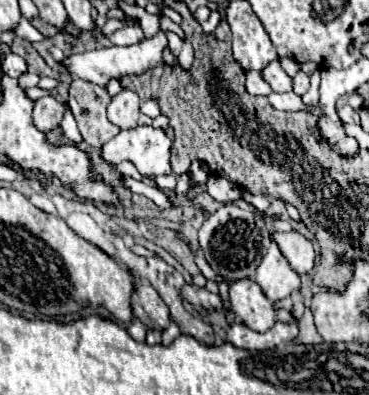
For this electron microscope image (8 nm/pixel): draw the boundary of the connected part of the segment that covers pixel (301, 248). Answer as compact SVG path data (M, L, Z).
M291 230L291 232L273 232L271 236L293 270L297 270L299 274L307 274L313 270L315 250L313 244L303 234Z

